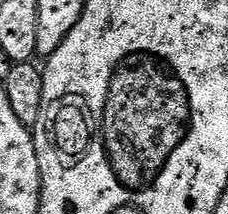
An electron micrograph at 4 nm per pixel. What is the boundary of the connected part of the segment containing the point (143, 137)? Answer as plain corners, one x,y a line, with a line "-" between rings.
147,47
119,55
115,67
111,67
111,75
107,75
103,115
99,115
99,143
103,143
103,159
107,159
107,167
111,167
111,175
115,175
115,183
119,183
127,195
151,195
151,191
159,187
163,171
171,167
171,159
175,159
175,155
183,151
183,143
191,139
191,131
195,131
195,103
191,103
191,87
187,87
187,79
179,75
179,67
175,67
167,55
147,51

